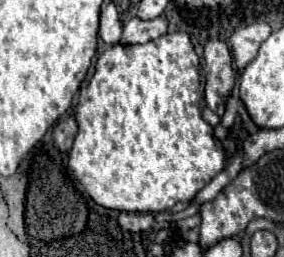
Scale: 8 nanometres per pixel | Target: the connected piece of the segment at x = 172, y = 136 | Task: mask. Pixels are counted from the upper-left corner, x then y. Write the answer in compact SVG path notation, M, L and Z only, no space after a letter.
M173 31L173 33L165 33L145 45L113 45L111 49L107 49L105 53L101 53L99 61L97 61L97 71L91 77L91 81L87 83L87 87L81 91L79 95L79 105L77 105L77 123L79 123L79 131L75 137L75 143L71 147L69 153L69 169L75 175L75 179L85 187L85 191L89 193L89 197L107 209L117 209L117 211L137 211L137 213L159 213L159 211L167 211L171 209L175 203L179 201L193 201L195 193L199 189L203 189L217 173L223 171L225 167L225 151L221 141L213 135L213 127L201 117L201 109L199 103L203 99L203 89L201 89L201 81L199 81L199 57L189 41L189 35L185 31Z

